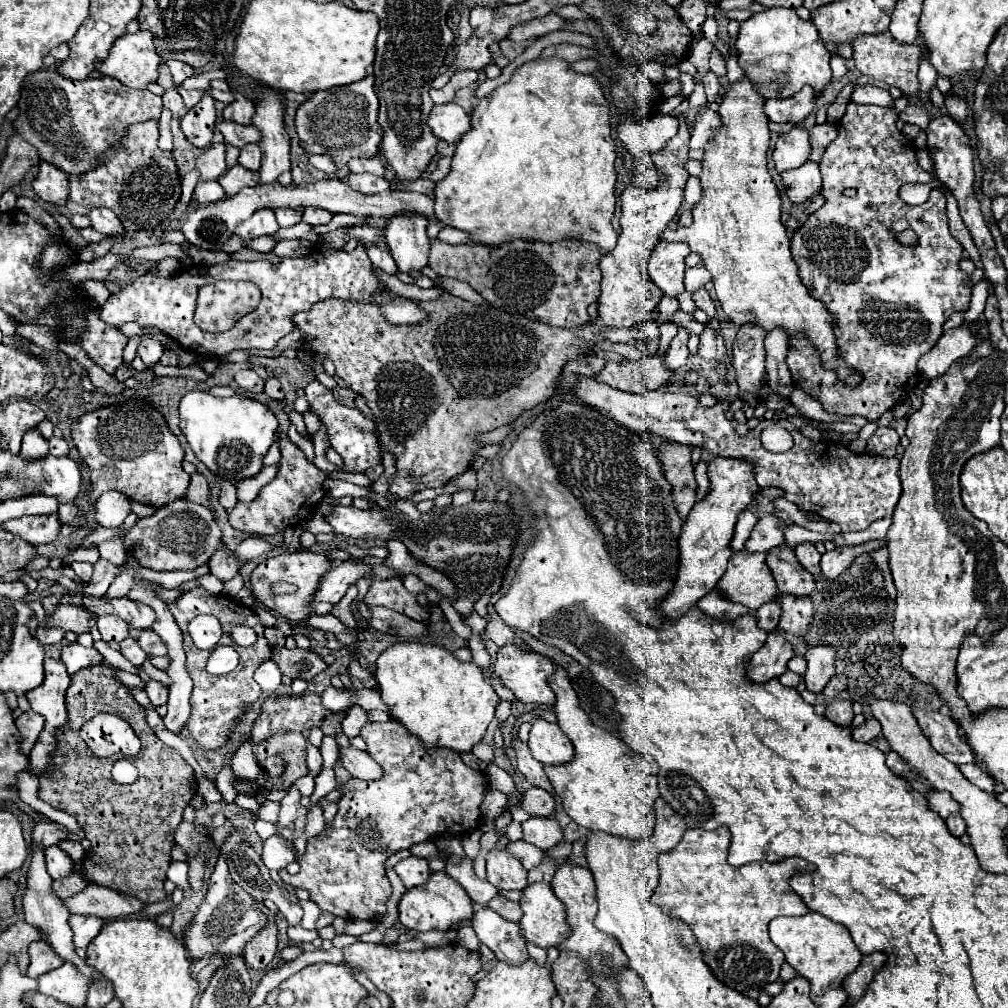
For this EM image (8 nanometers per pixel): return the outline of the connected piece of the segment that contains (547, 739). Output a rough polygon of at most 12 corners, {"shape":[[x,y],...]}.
{"shape":[[532,721],[528,747],[542,765],[562,765],[574,747],[558,723]]}

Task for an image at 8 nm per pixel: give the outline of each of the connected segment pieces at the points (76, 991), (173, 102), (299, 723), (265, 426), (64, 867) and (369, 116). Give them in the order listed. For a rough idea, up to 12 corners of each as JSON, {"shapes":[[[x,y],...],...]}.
{"shapes":[[[72,963],[38,977],[38,991],[84,1007],[88,979]],[[176,87],[162,95],[164,105],[174,117],[186,115],[184,101]],[[318,695],[270,697],[252,727],[264,741],[278,729],[312,725],[340,731],[342,713],[330,713]],[[246,395],[180,399],[180,429],[222,481],[264,467],[276,415]],[[56,845],[44,849],[48,875],[64,879],[72,859]],[[374,75],[316,91],[296,113],[306,153],[338,179],[382,141]]]}

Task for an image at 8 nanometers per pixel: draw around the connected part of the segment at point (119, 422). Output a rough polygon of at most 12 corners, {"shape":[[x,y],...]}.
{"shape":[[142,397],[84,413],[72,441],[104,491],[184,497],[184,449]]}

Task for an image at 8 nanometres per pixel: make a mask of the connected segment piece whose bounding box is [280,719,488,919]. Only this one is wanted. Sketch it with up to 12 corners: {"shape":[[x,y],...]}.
{"shape":[[394,719],[360,729],[384,775],[342,783],[300,873],[336,917],[380,919],[386,859],[482,821],[486,773]]}

